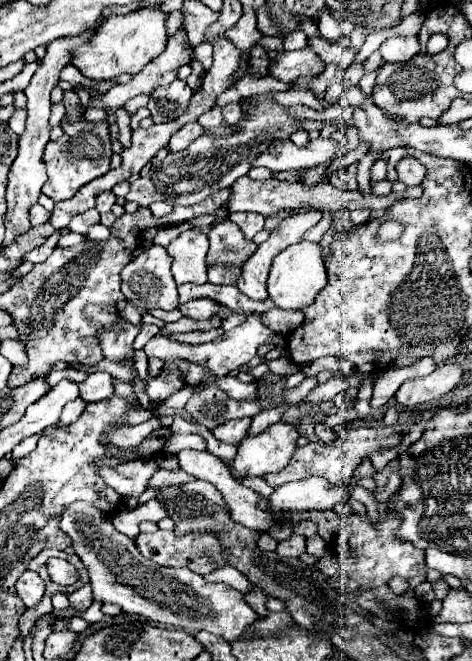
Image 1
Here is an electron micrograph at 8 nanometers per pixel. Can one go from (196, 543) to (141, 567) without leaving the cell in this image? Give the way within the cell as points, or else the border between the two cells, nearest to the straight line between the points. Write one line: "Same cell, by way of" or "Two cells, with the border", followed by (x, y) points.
Two cells, with the border (134, 538), (141, 554), (147, 560), (154, 562), (154, 564), (164, 567), (185, 567), (197, 574), (204, 575)

